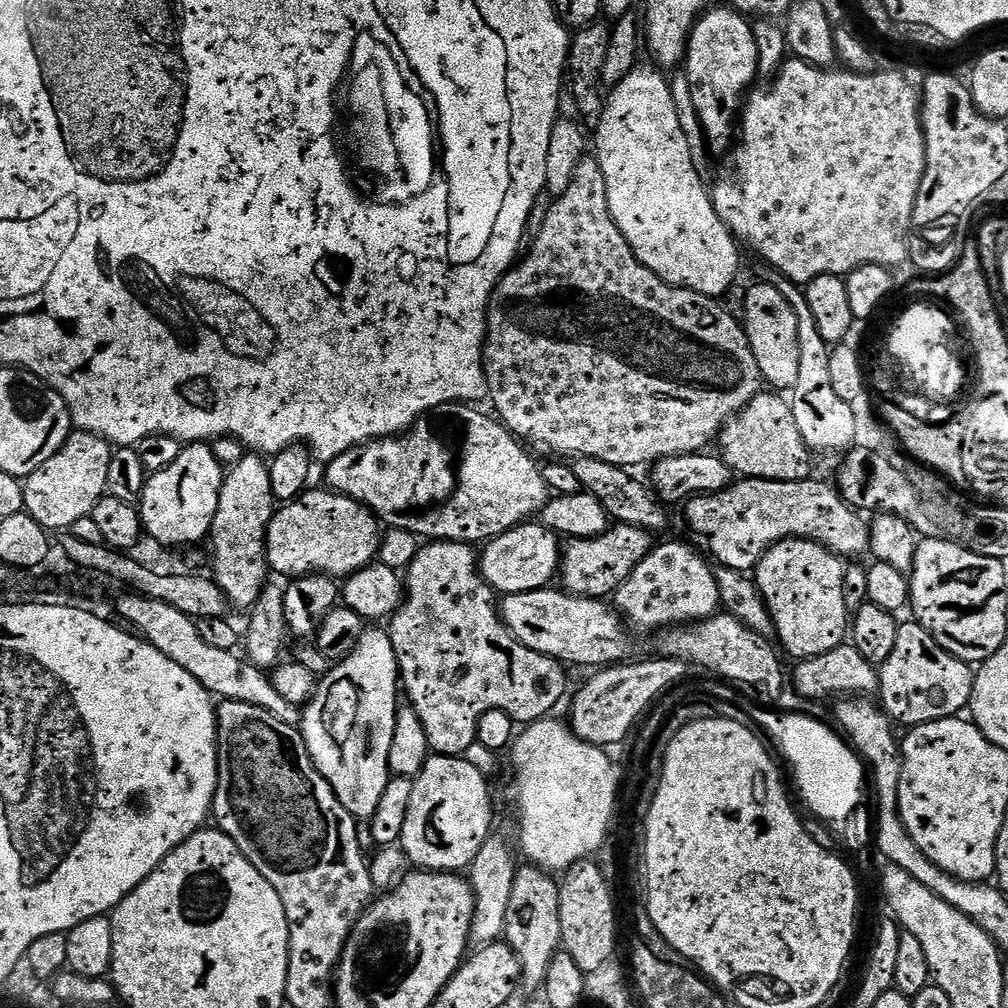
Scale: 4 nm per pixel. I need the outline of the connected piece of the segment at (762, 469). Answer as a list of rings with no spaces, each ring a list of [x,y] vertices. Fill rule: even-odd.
[[[762,390],[720,429],[718,455],[733,473],[754,480],[807,480],[813,475],[813,453],[798,434],[791,403],[780,396],[783,395]]]

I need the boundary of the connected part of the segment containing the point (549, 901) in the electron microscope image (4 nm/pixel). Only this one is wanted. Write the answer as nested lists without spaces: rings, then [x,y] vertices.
[[[535,866],[517,867],[514,890],[510,890],[510,907],[506,909],[503,939],[512,947],[522,966],[525,985],[543,985],[546,970],[550,970],[550,962],[556,957],[556,953],[561,951],[562,922],[558,918],[559,897],[559,883],[545,869]]]

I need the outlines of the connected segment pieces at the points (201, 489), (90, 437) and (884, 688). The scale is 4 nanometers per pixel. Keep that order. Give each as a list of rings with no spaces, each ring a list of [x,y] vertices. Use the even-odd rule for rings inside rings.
[[[192,442],[181,447],[175,462],[166,466],[166,470],[151,473],[144,487],[138,507],[146,535],[171,550],[180,550],[183,544],[207,541],[218,510],[225,473],[225,466],[220,464],[207,443]]]
[[[73,430],[54,458],[42,462],[34,474],[23,477],[24,511],[49,530],[70,530],[74,522],[91,516],[94,506],[98,506],[108,491],[106,478],[110,475],[113,451],[113,445],[105,436]]]
[[[918,623],[899,625],[894,651],[884,664],[879,665],[878,671],[879,703],[888,719],[897,725],[915,726],[950,720],[959,717],[963,713],[960,711],[963,708],[965,711],[972,703],[973,669],[963,660],[954,658],[954,654],[942,650],[936,639]]]

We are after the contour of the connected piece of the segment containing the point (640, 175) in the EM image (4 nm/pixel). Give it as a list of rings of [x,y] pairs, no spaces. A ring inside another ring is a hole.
[[[648,63],[649,65],[643,64],[635,67],[624,81],[611,89],[612,101],[610,98],[605,103],[601,124],[594,129],[594,135],[596,135],[594,155],[602,166],[602,174],[606,174],[606,194],[608,195],[610,214],[614,218],[618,230],[622,230],[626,242],[630,242],[630,250],[634,250],[634,254],[638,258],[638,262],[642,262],[642,266],[646,266],[651,272],[658,274],[667,284],[675,284],[677,288],[693,288],[695,292],[701,292],[703,296],[723,297],[723,292],[736,280],[736,271],[740,268],[739,250],[741,251],[741,249],[738,247],[736,237],[724,225],[724,219],[720,216],[718,209],[712,205],[709,184],[713,181],[714,175],[712,176],[710,168],[710,149],[701,128],[701,120],[694,108],[688,75],[684,72],[675,73],[674,75],[678,75],[668,85],[668,80],[663,76],[663,74],[665,75],[663,71],[657,70],[651,63]]]

